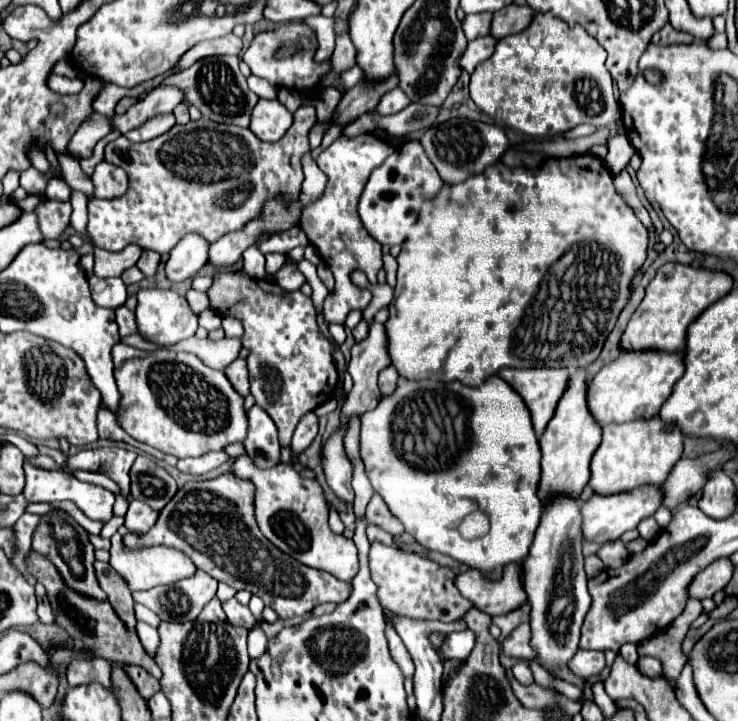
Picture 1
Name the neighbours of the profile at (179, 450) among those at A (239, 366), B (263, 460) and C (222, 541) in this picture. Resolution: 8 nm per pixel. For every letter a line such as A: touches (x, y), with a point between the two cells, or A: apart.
A: touches (232, 385)
B: touches (247, 427)
C: apart

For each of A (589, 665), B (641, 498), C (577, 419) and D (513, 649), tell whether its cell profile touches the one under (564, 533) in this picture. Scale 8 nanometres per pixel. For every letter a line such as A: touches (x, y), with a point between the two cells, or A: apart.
A: touches (572, 655)
B: touches (582, 521)
C: touches (561, 494)
D: touches (530, 640)

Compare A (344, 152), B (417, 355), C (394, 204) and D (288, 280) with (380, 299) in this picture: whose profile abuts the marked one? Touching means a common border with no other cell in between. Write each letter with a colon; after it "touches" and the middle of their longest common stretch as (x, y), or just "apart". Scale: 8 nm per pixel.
A: touches (370, 300)
B: touches (393, 296)
C: apart
D: apart

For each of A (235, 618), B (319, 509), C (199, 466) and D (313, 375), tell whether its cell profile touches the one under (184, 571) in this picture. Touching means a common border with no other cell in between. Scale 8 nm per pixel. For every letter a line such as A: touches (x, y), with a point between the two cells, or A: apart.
A: apart
B: apart
C: apart
D: apart

